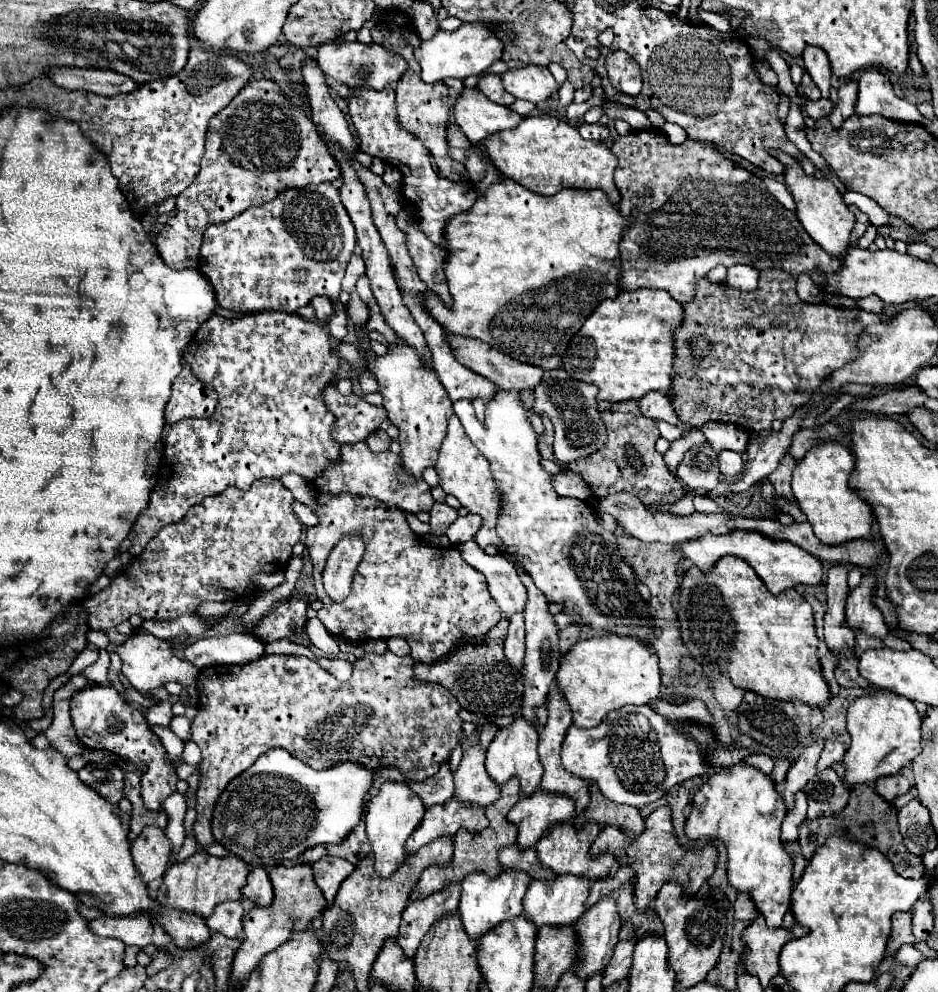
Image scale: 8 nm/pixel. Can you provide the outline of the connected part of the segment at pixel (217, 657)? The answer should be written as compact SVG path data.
M231 633L225 637L203 637L191 645L181 647L183 657L195 667L205 669L211 665L241 665L259 659L265 651L261 639L253 633Z

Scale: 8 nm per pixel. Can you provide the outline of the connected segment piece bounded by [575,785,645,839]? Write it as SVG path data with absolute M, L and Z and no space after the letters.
M597 785L589 787L589 795L591 795L591 803L585 809L585 815L579 815L575 819L575 827L583 829L583 825L587 821L595 821L601 827L605 825L615 825L621 827L625 831L625 835L629 835L629 839L641 835L645 821L639 815L639 809L629 807L629 805L615 805L609 799L605 799L601 795L601 791L597 791Z

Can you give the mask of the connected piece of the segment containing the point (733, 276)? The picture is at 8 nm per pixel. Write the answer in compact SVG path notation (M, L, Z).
M729 267L727 269L727 285L737 287L741 291L755 291L759 285L759 271L755 267Z

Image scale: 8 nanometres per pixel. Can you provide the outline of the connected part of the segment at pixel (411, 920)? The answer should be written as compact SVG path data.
M453 883L449 891L439 891L437 895L429 895L429 899L417 899L407 903L399 927L399 937L397 937L397 943L401 945L407 957L411 959L415 957L425 933L443 915L457 911L459 895L461 895L461 887L459 883Z

